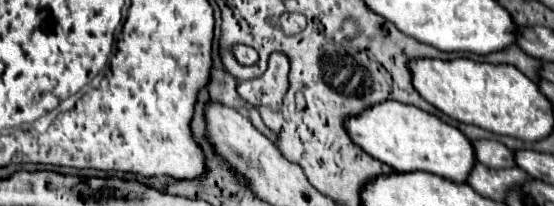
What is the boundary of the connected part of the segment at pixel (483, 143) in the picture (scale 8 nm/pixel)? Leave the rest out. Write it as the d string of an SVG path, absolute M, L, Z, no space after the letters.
M472 140L472 148L474 148L476 160L488 168L512 168L514 166L512 150L508 150L504 144L496 140Z

